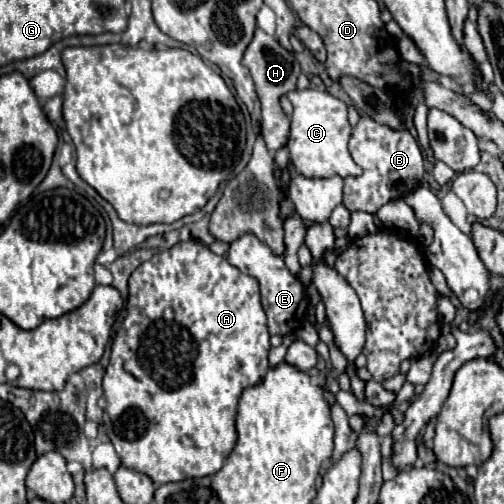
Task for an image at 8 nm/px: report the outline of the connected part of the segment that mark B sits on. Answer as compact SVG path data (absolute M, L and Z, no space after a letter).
M362 116L350 136L350 154L354 162L364 168L362 176L344 180L344 206L350 212L364 210L374 214L380 206L394 198L406 196L422 182L424 156L408 130L392 130L368 116Z

